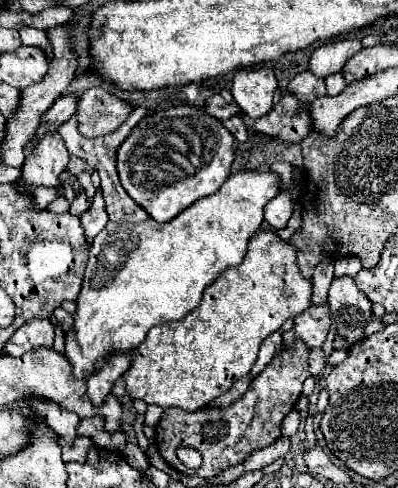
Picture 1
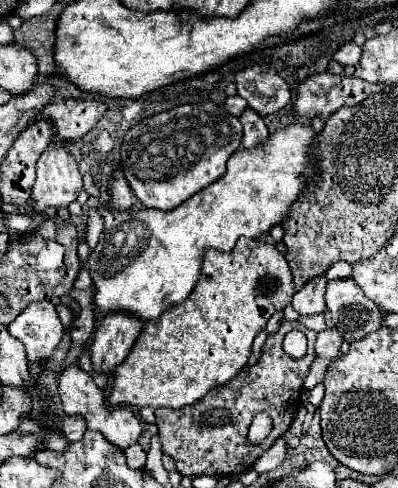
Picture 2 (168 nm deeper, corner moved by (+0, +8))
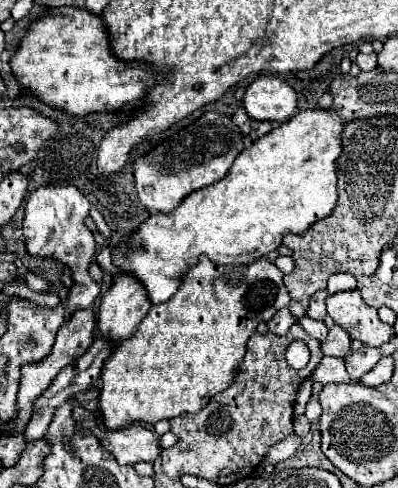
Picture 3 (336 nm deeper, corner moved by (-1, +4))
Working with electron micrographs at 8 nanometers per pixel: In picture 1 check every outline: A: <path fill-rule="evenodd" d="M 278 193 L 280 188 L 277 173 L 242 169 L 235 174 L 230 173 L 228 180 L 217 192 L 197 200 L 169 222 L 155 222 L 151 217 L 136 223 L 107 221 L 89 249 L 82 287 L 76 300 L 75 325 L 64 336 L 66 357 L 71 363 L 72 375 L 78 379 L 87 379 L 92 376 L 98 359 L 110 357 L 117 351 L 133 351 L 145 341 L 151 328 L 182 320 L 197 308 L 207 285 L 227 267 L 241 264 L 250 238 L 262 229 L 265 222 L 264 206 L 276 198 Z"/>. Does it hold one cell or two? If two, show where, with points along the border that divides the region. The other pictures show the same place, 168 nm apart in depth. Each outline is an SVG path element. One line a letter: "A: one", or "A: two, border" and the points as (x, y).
A: one

